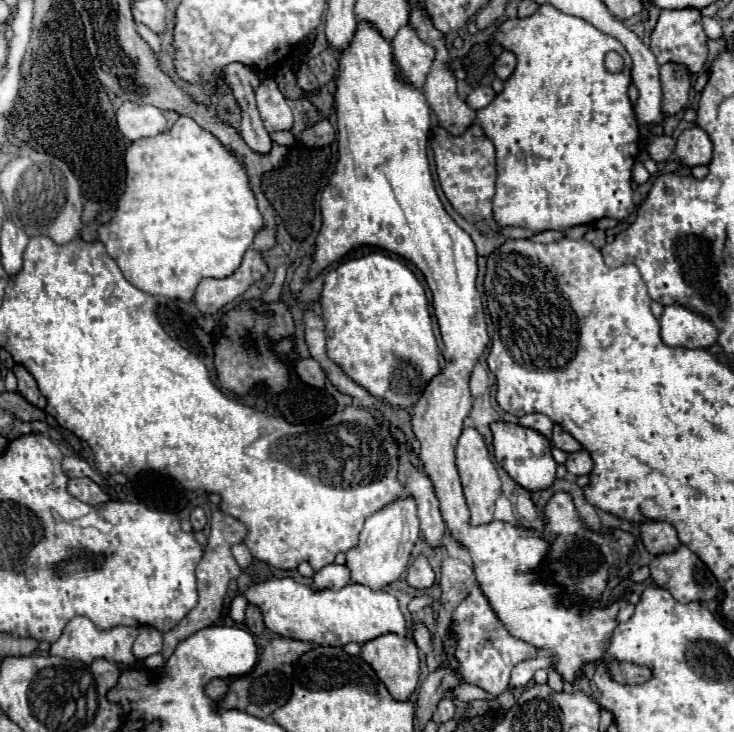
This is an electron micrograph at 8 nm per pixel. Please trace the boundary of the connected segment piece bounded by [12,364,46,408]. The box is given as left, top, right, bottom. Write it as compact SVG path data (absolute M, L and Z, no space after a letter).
M18 364L14 366L12 372L16 374L16 380L18 380L18 394L22 394L30 404L34 404L38 408L44 408L46 400L40 394L40 390L36 386L36 380L30 376L30 372L24 366L18 366Z

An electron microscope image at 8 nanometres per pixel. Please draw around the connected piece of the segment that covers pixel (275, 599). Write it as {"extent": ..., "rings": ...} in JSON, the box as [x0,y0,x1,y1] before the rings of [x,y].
{"extent":[244,578,408,646],"rings":[[[270,578],[264,582],[254,582],[244,590],[250,604],[258,606],[264,614],[264,624],[268,630],[294,640],[312,642],[318,646],[344,646],[348,642],[364,644],[382,634],[408,634],[404,616],[398,608],[398,600],[380,590],[374,592],[362,584],[348,584],[338,590],[316,590],[312,586],[300,584],[294,578]]]}

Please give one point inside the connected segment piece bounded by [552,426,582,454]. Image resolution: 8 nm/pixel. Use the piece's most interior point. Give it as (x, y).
(560, 439)

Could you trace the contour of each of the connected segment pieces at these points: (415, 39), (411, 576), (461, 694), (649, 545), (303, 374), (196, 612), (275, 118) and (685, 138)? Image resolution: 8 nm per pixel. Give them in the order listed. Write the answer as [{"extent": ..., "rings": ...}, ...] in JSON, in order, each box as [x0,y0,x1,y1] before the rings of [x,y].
[{"extent":[392,24,436,88],"rings":[[[412,24],[400,28],[396,38],[392,40],[392,48],[404,80],[422,88],[430,72],[430,66],[434,62],[436,48],[424,42]]]},{"extent":[406,558,436,588],"rings":[[[414,558],[412,566],[408,568],[408,576],[406,576],[408,584],[414,588],[428,588],[434,584],[436,576],[428,564],[426,558]]]},{"extent":[454,684,494,702],"rings":[[[462,684],[462,686],[458,686],[458,688],[454,690],[454,694],[456,694],[456,698],[460,698],[460,700],[464,700],[464,702],[472,702],[472,700],[494,700],[492,694],[484,692],[484,690],[478,688],[478,686],[472,686],[472,684]]]},{"extent":[642,522,680,554],"rings":[[[644,522],[642,542],[650,554],[668,554],[680,546],[678,532],[668,522]]]},{"extent":[296,358,326,388],"rings":[[[306,358],[306,360],[300,360],[298,366],[296,366],[296,372],[300,376],[302,382],[306,382],[308,386],[312,388],[324,388],[324,382],[326,382],[326,376],[320,368],[320,364],[312,358]]]},{"extent":[162,516,248,658],"rings":[[[232,516],[230,518],[212,518],[212,532],[208,536],[208,546],[206,546],[206,552],[204,552],[200,564],[196,566],[200,600],[198,600],[196,608],[192,612],[188,612],[188,616],[176,628],[172,628],[170,632],[164,634],[164,648],[162,648],[164,658],[168,658],[174,652],[174,648],[178,646],[180,640],[188,638],[192,632],[198,632],[200,628],[212,626],[218,620],[218,616],[222,612],[224,596],[226,596],[226,590],[228,590],[228,582],[240,574],[240,566],[236,564],[236,560],[232,556],[232,546],[244,542],[246,534],[248,534],[246,524],[236,520],[236,518],[232,518]]]},{"extent":[256,80,292,132],"rings":[[[266,80],[258,86],[256,102],[258,102],[260,118],[262,118],[268,132],[292,128],[292,112],[290,112],[286,98],[280,94],[274,80]]]},{"extent":[676,126,712,166],"rings":[[[692,126],[692,128],[684,130],[676,140],[676,156],[686,166],[710,164],[712,142],[710,142],[708,134],[698,126]]]}]

